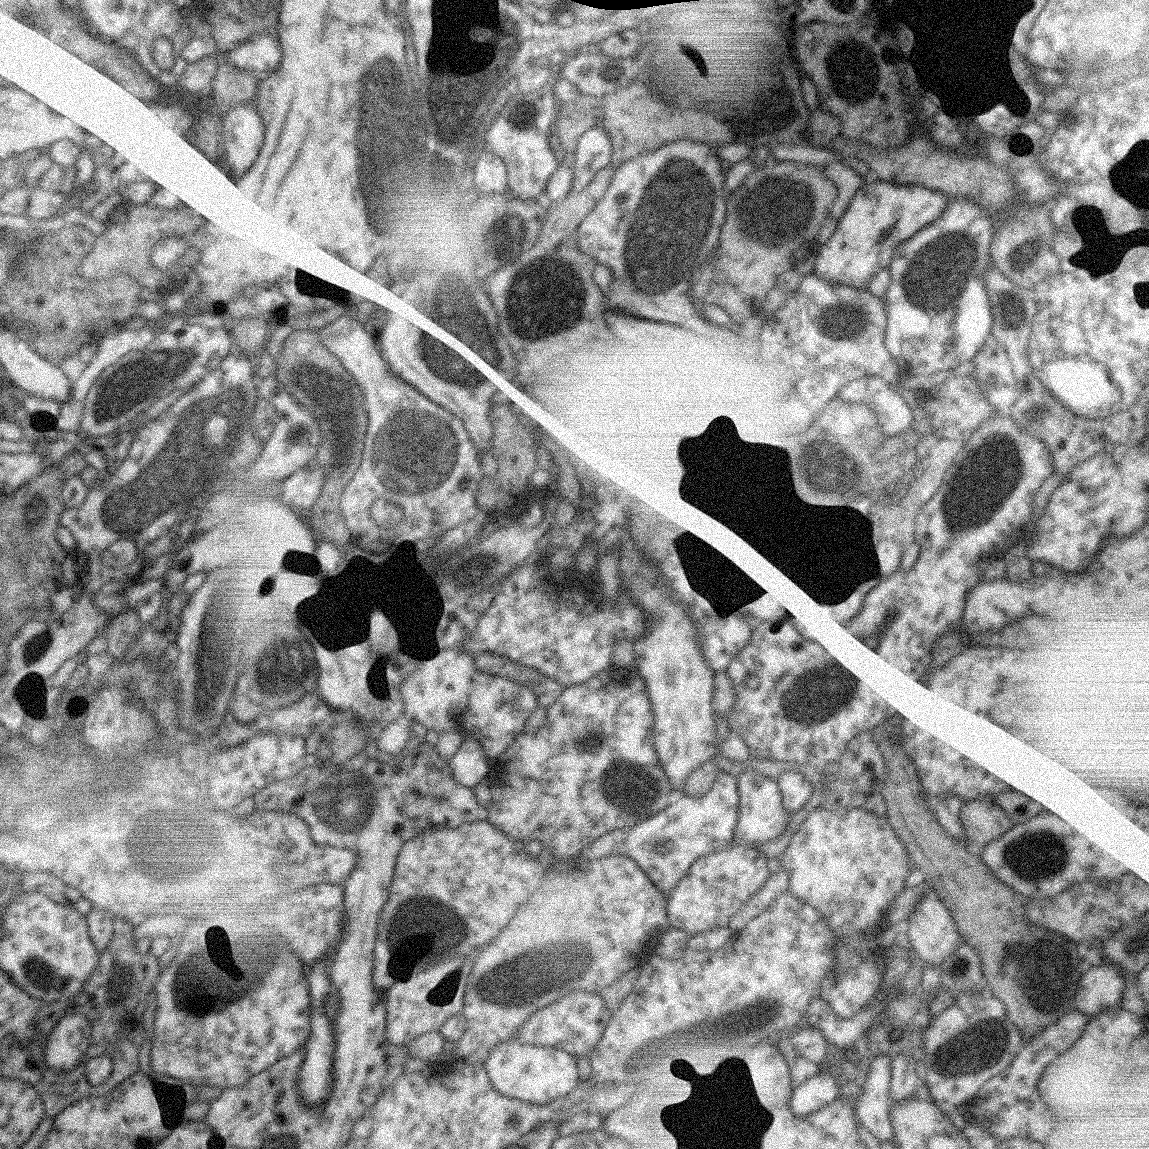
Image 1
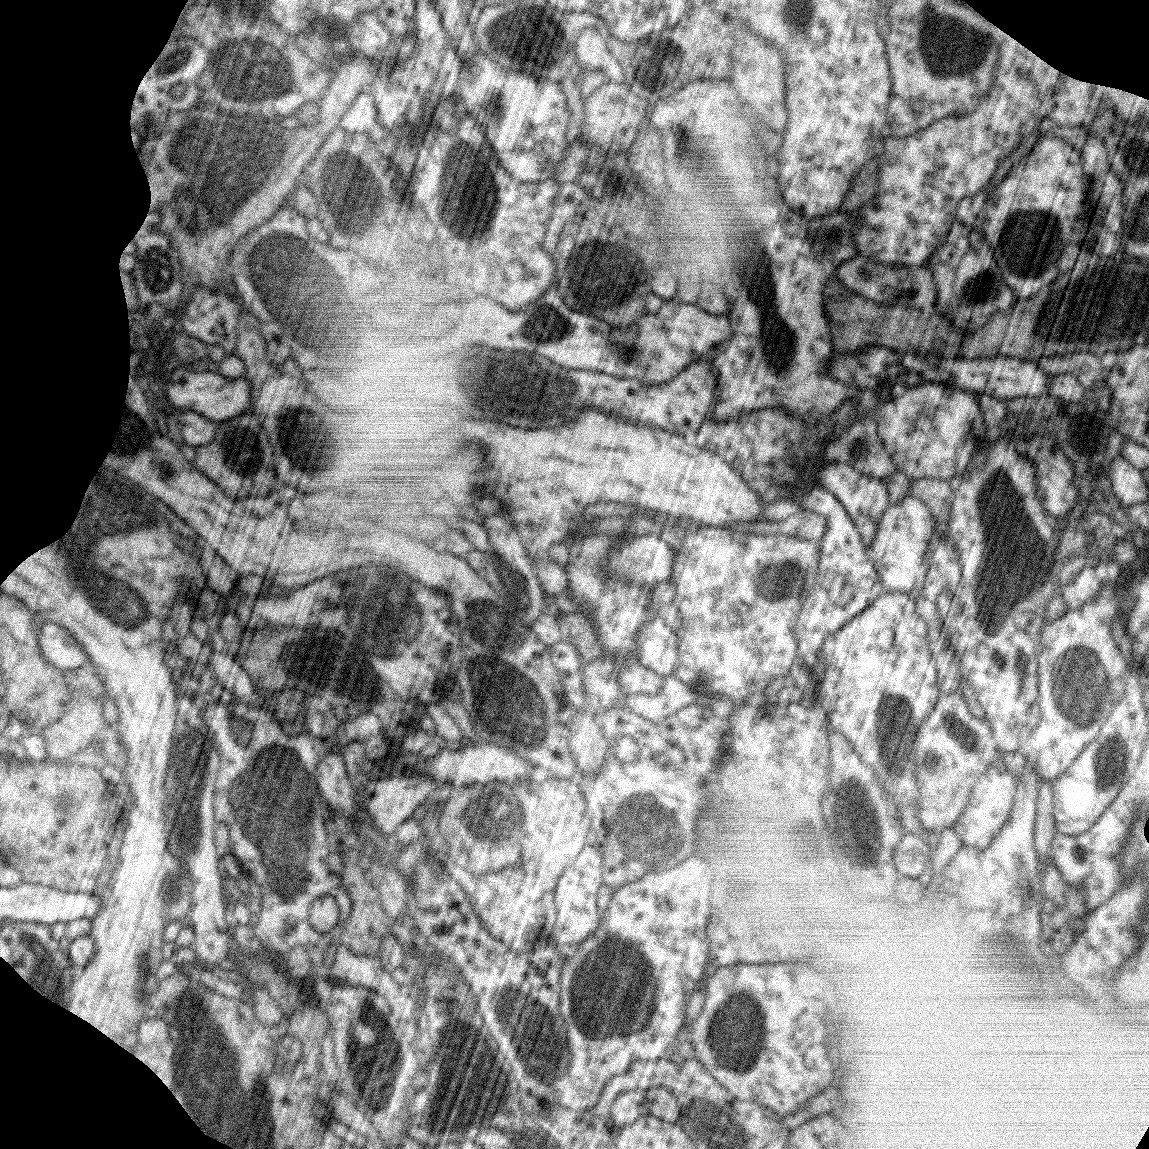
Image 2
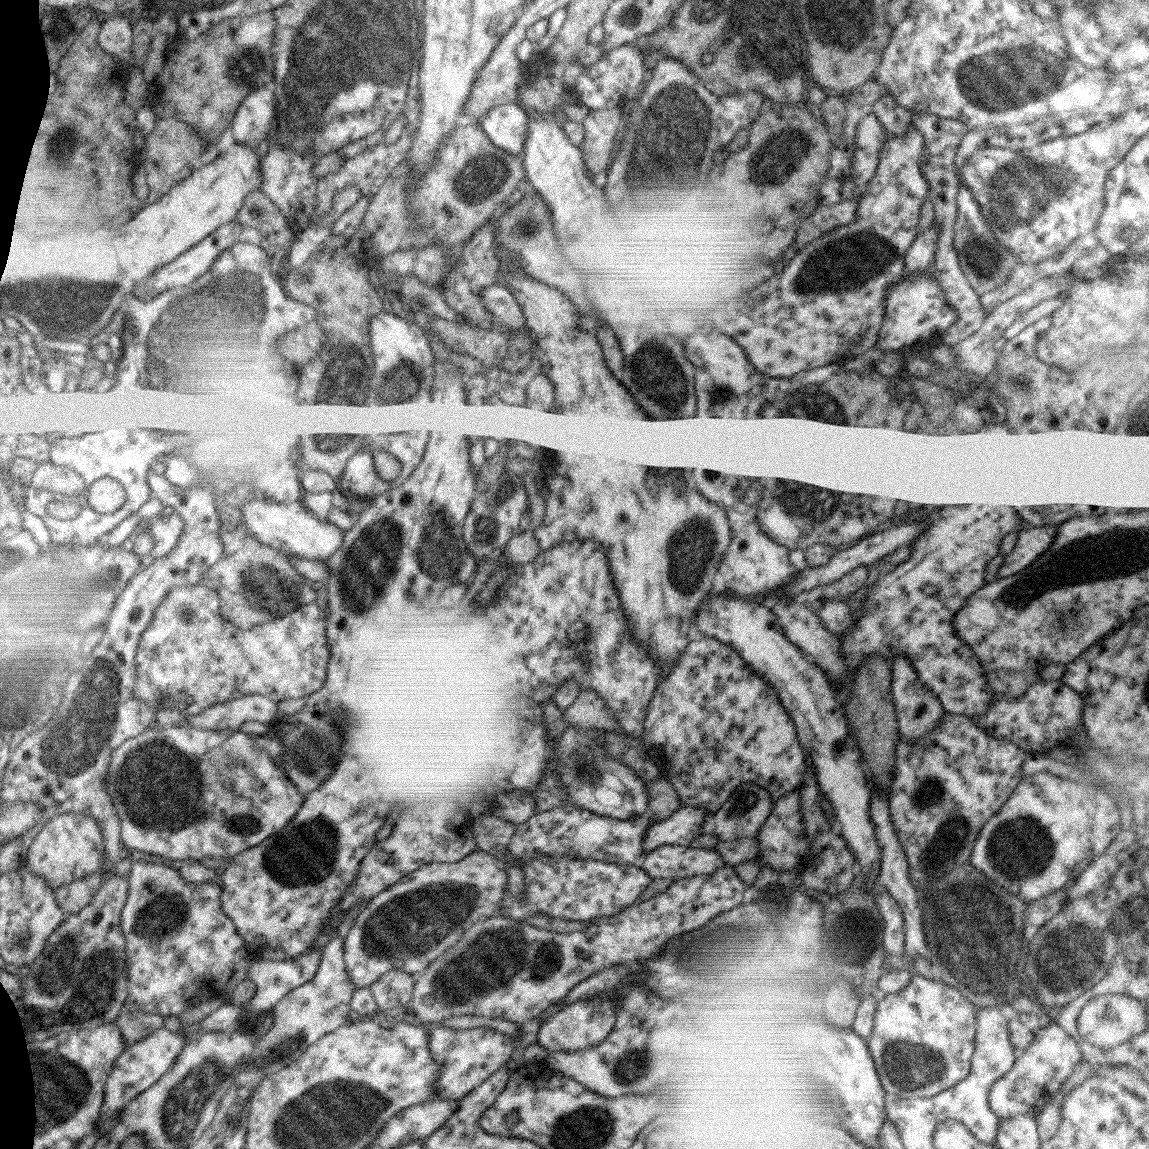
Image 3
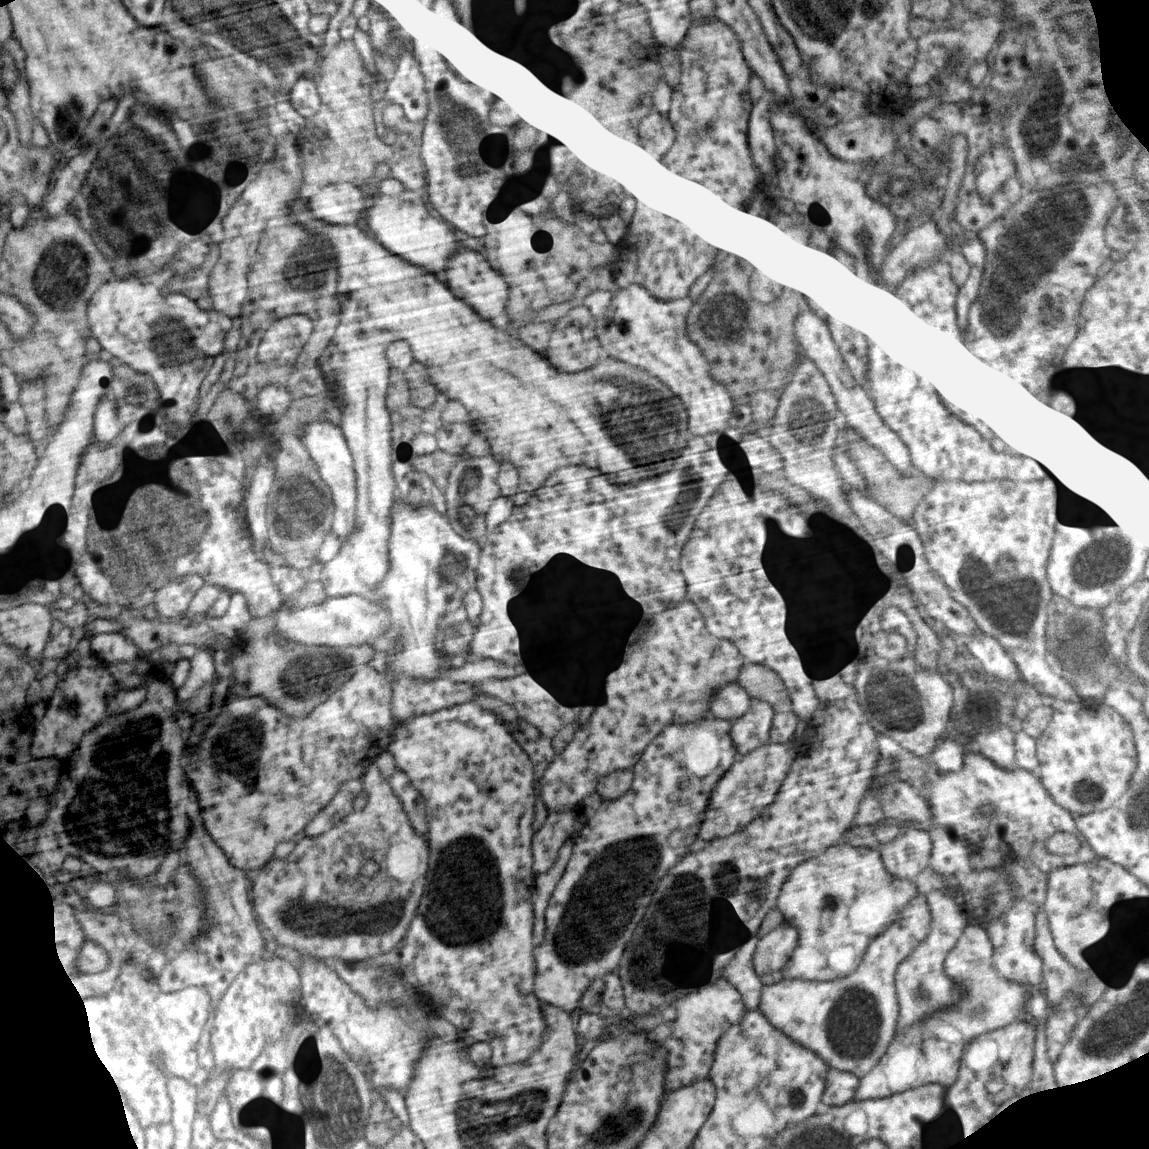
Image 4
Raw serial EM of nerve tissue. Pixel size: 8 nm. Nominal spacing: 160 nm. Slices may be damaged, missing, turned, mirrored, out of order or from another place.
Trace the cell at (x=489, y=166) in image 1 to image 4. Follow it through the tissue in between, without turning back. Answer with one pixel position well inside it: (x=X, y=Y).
(x=341, y=205)

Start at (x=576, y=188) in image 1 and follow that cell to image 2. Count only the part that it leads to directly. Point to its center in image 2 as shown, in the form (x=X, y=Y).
(x=207, y=317)

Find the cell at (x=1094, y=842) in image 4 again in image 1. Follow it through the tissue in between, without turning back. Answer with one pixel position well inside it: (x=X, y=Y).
(x=1009, y=1107)

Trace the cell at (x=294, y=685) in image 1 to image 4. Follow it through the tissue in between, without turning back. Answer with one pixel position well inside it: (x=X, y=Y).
(x=296, y=679)

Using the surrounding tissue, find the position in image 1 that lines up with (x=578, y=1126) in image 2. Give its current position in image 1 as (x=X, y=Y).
(x=49, y=880)

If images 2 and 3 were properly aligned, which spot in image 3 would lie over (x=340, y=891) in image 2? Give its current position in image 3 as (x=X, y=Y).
(x=133, y=490)

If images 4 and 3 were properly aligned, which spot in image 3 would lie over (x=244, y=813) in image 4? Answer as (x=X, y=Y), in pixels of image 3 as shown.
(x=159, y=667)

